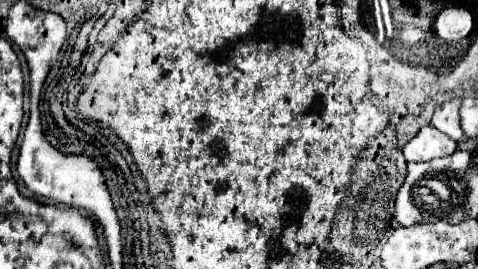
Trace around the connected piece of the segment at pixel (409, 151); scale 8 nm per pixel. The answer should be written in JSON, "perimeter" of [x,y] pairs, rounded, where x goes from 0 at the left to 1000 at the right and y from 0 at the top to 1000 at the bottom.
{"perimeter":[[[895,461],[845,543],[845,580],[854,602],[895,602],[946,572],[954,543],[958,535],[941,506],[916,491],[904,461]]]}

